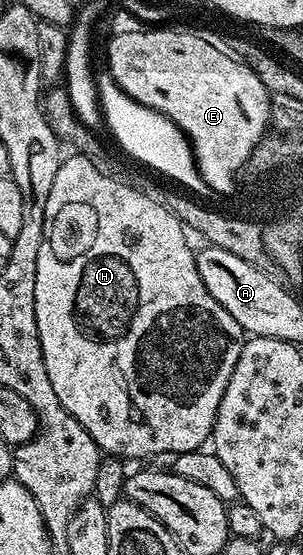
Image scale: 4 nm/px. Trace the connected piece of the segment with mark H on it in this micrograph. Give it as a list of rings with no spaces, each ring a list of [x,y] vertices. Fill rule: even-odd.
[[[64,156],[60,160],[57,179],[53,179],[49,199],[45,203],[41,255],[37,255],[35,314],[41,355],[45,359],[45,371],[49,371],[49,383],[53,383],[53,391],[57,391],[61,407],[65,407],[65,411],[69,411],[69,415],[73,415],[73,419],[77,419],[77,423],[89,431],[104,454],[112,453],[115,457],[159,457],[162,453],[174,455],[202,449],[211,441],[221,395],[225,395],[225,387],[229,387],[229,375],[233,375],[233,367],[237,367],[237,355],[241,355],[245,340],[241,323],[237,323],[237,319],[233,319],[233,315],[229,315],[229,311],[225,311],[225,307],[221,307],[221,303],[209,295],[205,283],[201,283],[195,262],[196,250],[191,249],[187,242],[188,230],[162,201],[153,202],[132,187],[103,175],[87,157],[72,156]]]

